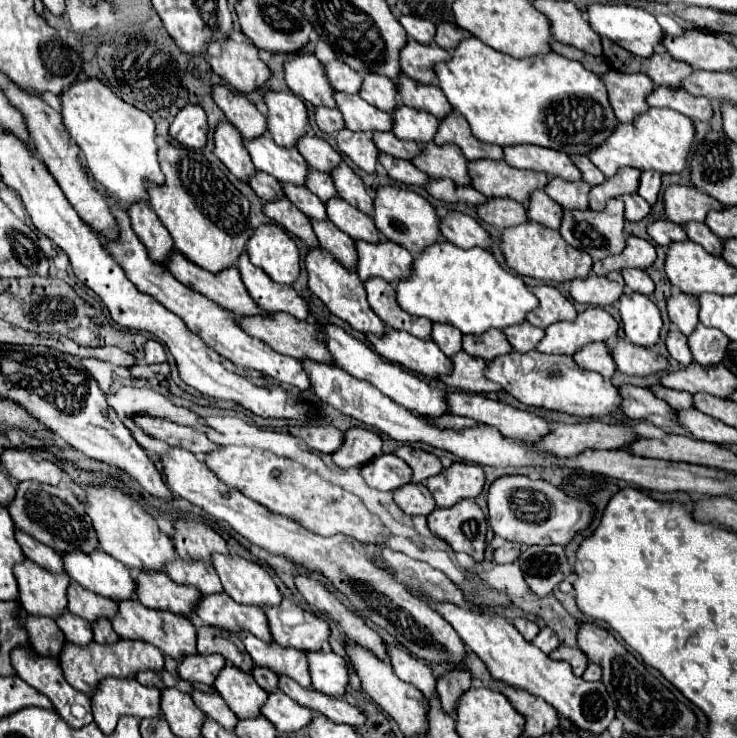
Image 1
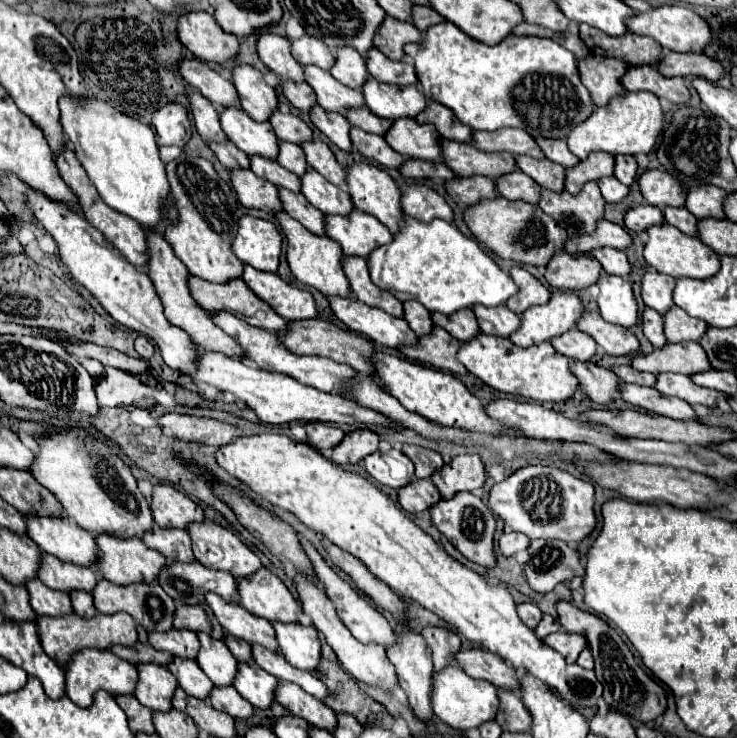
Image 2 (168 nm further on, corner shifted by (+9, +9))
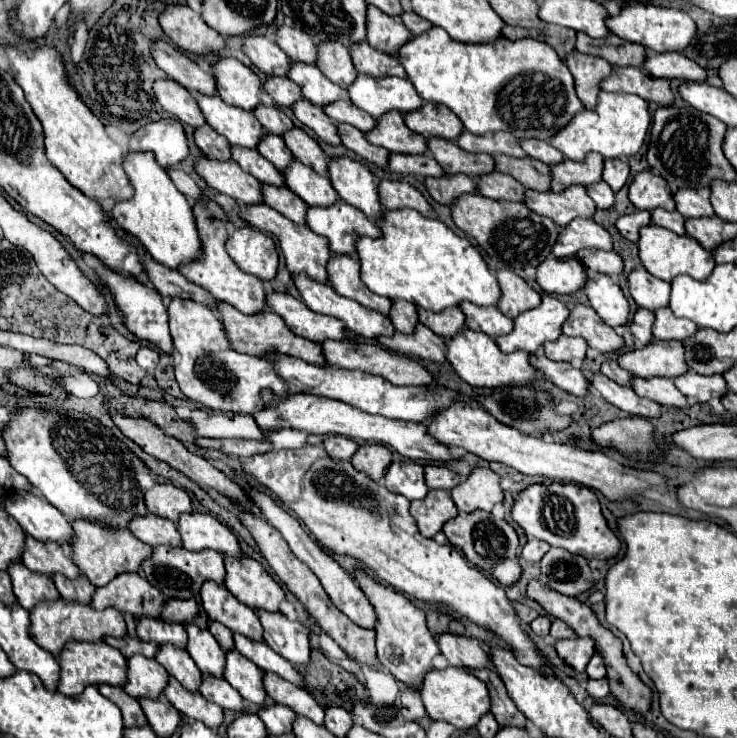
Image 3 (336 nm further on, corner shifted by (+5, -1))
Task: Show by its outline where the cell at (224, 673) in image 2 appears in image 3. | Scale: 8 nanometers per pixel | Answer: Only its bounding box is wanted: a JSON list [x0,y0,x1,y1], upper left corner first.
[186,624,226,678]

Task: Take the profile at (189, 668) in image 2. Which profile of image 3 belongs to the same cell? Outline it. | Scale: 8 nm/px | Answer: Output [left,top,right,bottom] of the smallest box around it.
[156,644,202,692]

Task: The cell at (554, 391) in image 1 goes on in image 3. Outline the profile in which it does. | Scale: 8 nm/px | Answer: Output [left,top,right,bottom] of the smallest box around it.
[446,330,538,388]

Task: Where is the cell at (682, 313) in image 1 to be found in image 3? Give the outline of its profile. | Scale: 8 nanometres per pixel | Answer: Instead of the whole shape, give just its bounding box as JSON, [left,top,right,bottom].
[628,268,670,312]

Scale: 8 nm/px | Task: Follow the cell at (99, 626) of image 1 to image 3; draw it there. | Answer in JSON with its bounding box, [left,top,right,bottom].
[54,576,96,604]

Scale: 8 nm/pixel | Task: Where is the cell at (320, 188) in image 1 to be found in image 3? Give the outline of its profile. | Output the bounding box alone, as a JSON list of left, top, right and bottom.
[258,134,294,170]

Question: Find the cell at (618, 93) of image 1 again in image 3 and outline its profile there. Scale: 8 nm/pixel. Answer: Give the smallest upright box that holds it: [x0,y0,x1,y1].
[564,52,612,110]

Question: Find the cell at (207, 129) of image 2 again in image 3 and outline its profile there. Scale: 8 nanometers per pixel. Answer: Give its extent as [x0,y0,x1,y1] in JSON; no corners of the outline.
[154,80,206,128]

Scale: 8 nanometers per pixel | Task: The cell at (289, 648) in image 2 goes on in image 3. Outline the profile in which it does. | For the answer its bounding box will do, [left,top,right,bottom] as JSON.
[258,610,310,664]

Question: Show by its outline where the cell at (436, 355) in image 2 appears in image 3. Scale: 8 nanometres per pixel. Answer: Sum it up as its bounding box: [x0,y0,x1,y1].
[378,324,448,364]

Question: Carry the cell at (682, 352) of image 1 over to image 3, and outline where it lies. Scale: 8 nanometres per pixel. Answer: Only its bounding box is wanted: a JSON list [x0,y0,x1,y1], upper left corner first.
[630,308,654,346]

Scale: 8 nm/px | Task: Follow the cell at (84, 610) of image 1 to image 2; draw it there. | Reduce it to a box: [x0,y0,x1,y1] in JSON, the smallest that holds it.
[38,552,96,592]

